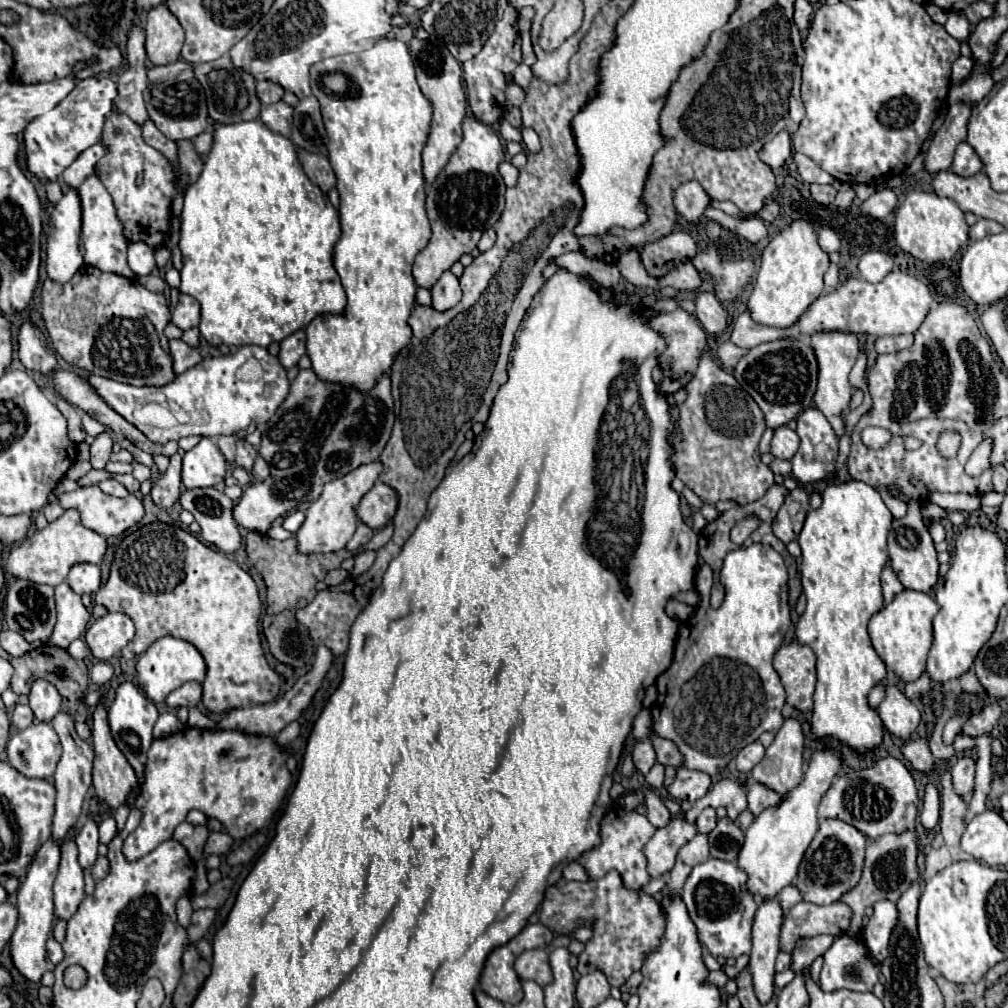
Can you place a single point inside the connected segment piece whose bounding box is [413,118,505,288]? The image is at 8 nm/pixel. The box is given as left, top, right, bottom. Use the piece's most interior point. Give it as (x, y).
(468, 197)

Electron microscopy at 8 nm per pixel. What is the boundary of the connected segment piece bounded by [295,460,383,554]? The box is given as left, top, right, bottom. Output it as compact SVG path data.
M371 462L371 464L363 464L355 470L351 470L349 474L329 482L323 488L323 494L319 496L319 500L311 502L309 510L305 512L305 522L299 528L297 542L299 542L299 550L303 554L311 554L311 552L335 552L347 546L349 538L355 534L357 528L357 514L355 508L359 504L359 500L373 488L373 484L377 482L379 474L383 470L383 464Z

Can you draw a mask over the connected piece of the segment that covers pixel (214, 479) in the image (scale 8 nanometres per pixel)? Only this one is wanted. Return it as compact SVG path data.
M203 438L193 450L183 456L181 482L187 490L221 486L225 480L227 462L211 438Z

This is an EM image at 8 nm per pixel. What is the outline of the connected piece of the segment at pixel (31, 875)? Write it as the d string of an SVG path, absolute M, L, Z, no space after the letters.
M47 840L43 844L25 876L25 880L19 886L17 894L17 908L19 908L19 922L15 928L15 934L11 938L11 958L17 970L33 983L40 983L47 970L53 970L53 964L47 958L45 942L53 930L53 880L57 874L61 858L61 842L59 840Z

